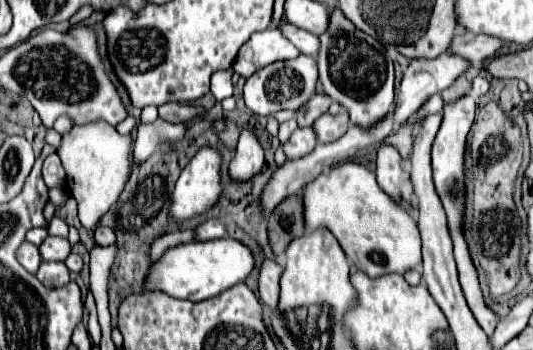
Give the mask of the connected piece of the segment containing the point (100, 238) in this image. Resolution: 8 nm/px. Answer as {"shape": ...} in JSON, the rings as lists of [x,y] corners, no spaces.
{"shape":[[[98,226],[94,230],[94,242],[100,244],[100,246],[110,246],[116,242],[116,232],[112,228],[106,228],[106,226]]]}

